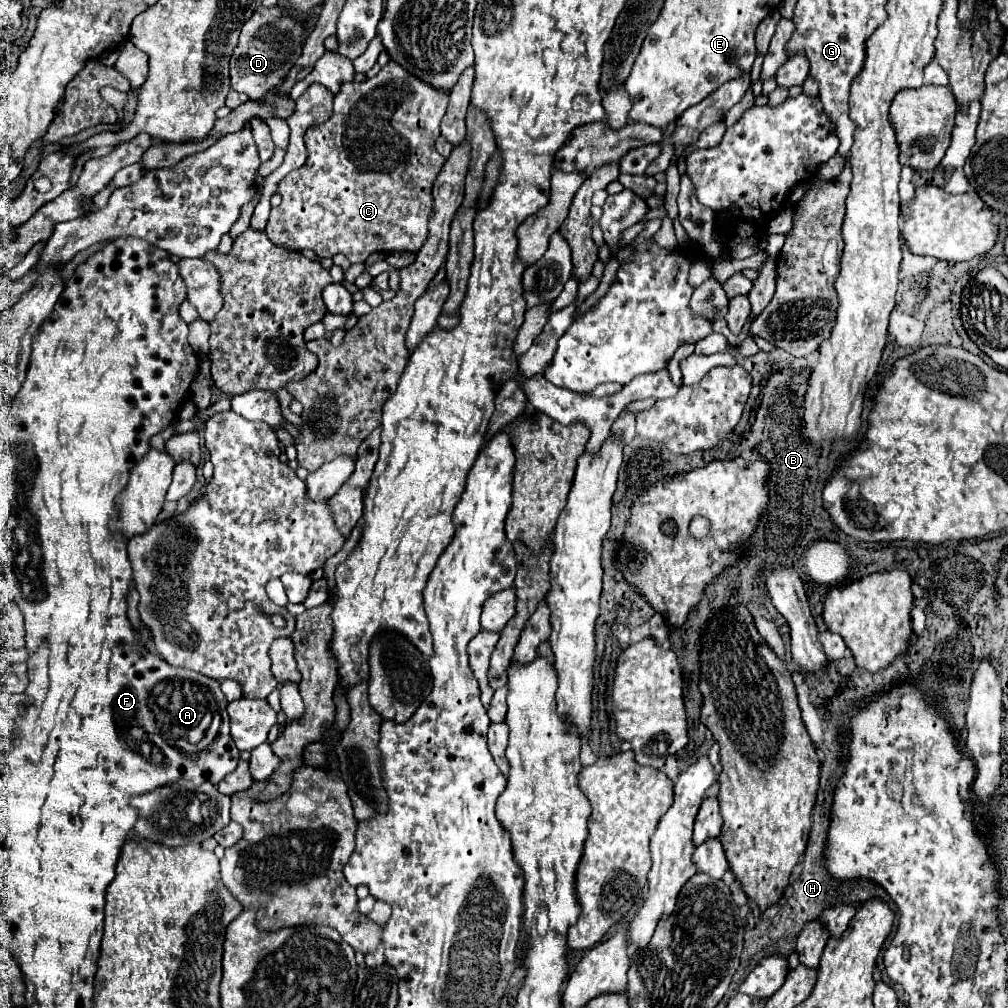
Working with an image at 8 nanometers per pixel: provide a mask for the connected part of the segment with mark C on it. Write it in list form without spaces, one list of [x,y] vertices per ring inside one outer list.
[[[389,61],[385,67],[381,67],[381,71],[365,81],[349,81],[341,87],[341,91],[335,95],[333,101],[333,115],[331,119],[327,119],[321,125],[311,125],[305,131],[305,147],[307,147],[307,161],[305,165],[301,165],[299,169],[293,169],[289,175],[285,175],[279,183],[279,193],[283,195],[283,203],[279,207],[271,209],[271,217],[267,221],[265,233],[267,237],[275,243],[281,245],[285,249],[311,249],[315,251],[319,257],[333,257],[337,253],[343,253],[351,263],[365,263],[365,259],[379,251],[379,253],[393,253],[393,251],[419,251],[427,239],[427,219],[431,213],[431,185],[435,181],[435,177],[439,175],[445,159],[437,153],[435,149],[435,141],[441,135],[439,131],[439,123],[445,115],[447,109],[447,97],[449,91],[441,91],[435,89],[433,85],[425,85],[425,81],[419,81],[419,77],[407,73],[397,61]]]

